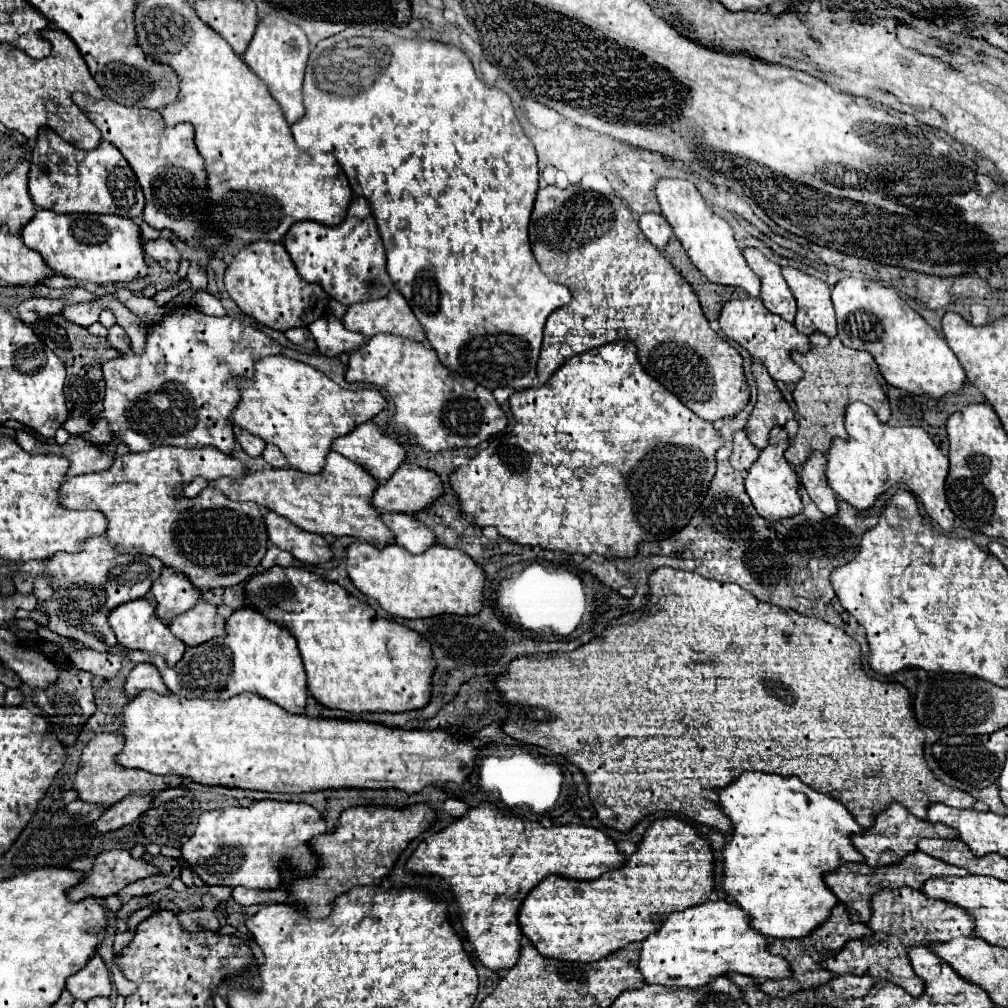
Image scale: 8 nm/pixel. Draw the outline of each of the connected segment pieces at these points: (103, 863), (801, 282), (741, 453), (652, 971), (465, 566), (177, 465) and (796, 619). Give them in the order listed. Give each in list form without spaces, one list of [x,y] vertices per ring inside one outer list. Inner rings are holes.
[[[110,850],[96,856],[94,868],[84,880],[70,890],[70,900],[80,902],[84,898],[108,898],[118,894],[124,886],[156,874],[156,866],[146,860],[136,860],[130,852]]]
[[[782,268],[782,276],[798,302],[798,314],[794,320],[796,328],[806,336],[812,332],[822,332],[830,338],[836,336],[836,316],[830,302],[830,286],[798,268]]]
[[[740,430],[734,434],[734,450],[732,450],[732,456],[730,456],[730,464],[736,468],[736,470],[748,470],[756,458],[758,458],[760,450],[756,446],[752,446],[752,442],[748,440],[746,432]]]
[[[710,900],[684,912],[670,914],[660,930],[642,942],[638,966],[646,984],[662,984],[668,988],[708,986],[708,982],[728,972],[768,980],[790,978],[790,964],[782,956],[770,954],[768,944],[770,940],[750,926],[750,916],[740,910],[740,906],[724,900]]]
[[[356,542],[346,550],[346,568],[356,588],[378,600],[378,604],[392,616],[414,620],[440,614],[468,616],[482,610],[486,574],[462,550],[434,544],[424,554],[416,556],[408,554],[408,550],[398,544],[388,544],[384,550],[378,550],[372,544]]]
[[[162,446],[148,452],[120,456],[104,472],[68,478],[60,490],[60,504],[70,510],[100,510],[110,522],[106,536],[110,544],[116,548],[116,552],[156,556],[164,562],[164,566],[170,566],[186,574],[196,588],[228,588],[254,576],[260,568],[260,560],[264,558],[270,546],[264,524],[264,508],[254,502],[234,502],[226,498],[220,490],[210,486],[196,498],[184,498],[182,490],[196,476],[211,481],[222,476],[242,478],[242,474],[246,472],[248,468],[240,460],[236,460],[234,456],[226,456],[216,448]]]
[[[660,568],[660,570],[656,570],[656,572],[650,576],[648,586],[650,586],[650,596],[648,596],[650,606],[648,606],[646,610],[640,610],[640,612],[634,612],[634,614],[624,614],[622,618],[612,620],[610,626],[608,626],[608,630],[606,630],[600,638],[596,638],[596,640],[592,640],[592,642],[580,646],[580,648],[574,650],[574,652],[568,652],[568,654],[546,654],[546,656],[542,656],[542,658],[536,658],[536,656],[530,656],[530,658],[528,658],[528,656],[516,658],[516,660],[510,662],[508,672],[506,672],[504,676],[500,676],[498,682],[496,682],[500,694],[502,694],[502,698],[504,698],[504,704],[510,708],[510,718],[508,718],[506,724],[504,724],[504,732],[506,732],[508,736],[516,738],[518,742],[534,744],[534,746],[542,746],[542,748],[546,748],[546,750],[550,750],[550,752],[554,752],[554,754],[560,754],[560,756],[564,756],[568,762],[572,762],[574,766],[582,768],[582,772],[586,774],[586,778],[588,778],[588,782],[590,782],[590,798],[592,798],[592,804],[594,804],[594,808],[596,808],[596,812],[598,812],[598,818],[600,818],[608,828],[614,828],[614,830],[618,830],[618,832],[630,832],[630,830],[632,830],[644,816],[654,814],[654,812],[660,812],[660,810],[670,810],[670,812],[684,814],[684,816],[686,816],[688,820],[692,820],[692,822],[706,824],[706,826],[714,826],[714,828],[718,828],[718,830],[722,830],[722,832],[728,832],[728,830],[732,828],[732,822],[728,822],[728,816],[720,810],[720,806],[716,806],[716,794],[712,794],[712,790],[718,790],[718,788],[728,786],[730,782],[734,782],[734,780],[736,780],[742,772],[746,772],[746,770],[768,772],[768,774],[778,774],[778,776],[786,776],[786,778],[796,776],[796,778],[800,778],[804,784],[808,784],[810,788],[814,788],[816,792],[822,792],[822,794],[826,794],[826,796],[832,796],[832,798],[840,800],[840,802],[852,812],[852,816],[856,818],[856,822],[862,824],[862,828],[872,828],[876,814],[880,814],[882,810],[886,810],[892,802],[898,802],[898,804],[906,806],[914,816],[918,816],[918,818],[922,818],[922,820],[926,820],[926,816],[928,816],[928,806],[932,806],[932,804],[936,804],[936,802],[946,804],[946,806],[952,806],[952,808],[972,808],[972,806],[976,804],[976,798],[974,798],[974,796],[970,796],[968,792],[956,790],[954,786],[944,786],[944,782],[940,782],[940,780],[932,774],[930,766],[928,766],[926,760],[924,760],[924,740],[926,740],[926,736],[924,736],[924,732],[920,730],[920,726],[918,726],[918,722],[916,722],[916,718],[914,718],[914,714],[912,714],[912,700],[910,700],[908,690],[906,690],[902,684],[890,684],[890,682],[880,682],[880,680],[876,680],[876,678],[870,678],[870,676],[862,670],[862,664],[860,664],[860,644],[858,644],[852,636],[848,636],[842,628],[832,626],[832,624],[826,624],[826,622],[816,620],[816,618],[802,616],[802,614],[792,612],[792,610],[786,610],[786,608],[778,608],[778,606],[772,606],[772,604],[758,602],[750,592],[746,592],[744,588],[740,588],[740,586],[736,586],[736,584],[724,584],[724,582],[708,580],[708,578],[704,578],[704,576],[696,574],[696,572],[684,572],[684,570],[674,570],[674,568]]]

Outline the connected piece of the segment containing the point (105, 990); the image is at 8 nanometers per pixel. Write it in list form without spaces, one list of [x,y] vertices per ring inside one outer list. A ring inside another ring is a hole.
[[[96,954],[86,964],[86,968],[82,968],[74,976],[70,976],[66,980],[66,990],[74,998],[84,1000],[84,1002],[88,1002],[94,996],[110,996],[112,994],[112,980],[110,980],[110,972],[108,972],[106,964],[102,962],[102,958]]]

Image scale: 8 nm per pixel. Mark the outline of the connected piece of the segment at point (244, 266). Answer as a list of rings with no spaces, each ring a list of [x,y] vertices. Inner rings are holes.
[[[258,240],[244,246],[226,268],[224,284],[226,292],[244,314],[280,332],[310,326],[316,318],[326,314],[330,302],[330,296],[318,284],[310,284],[300,278],[290,254],[280,242]]]

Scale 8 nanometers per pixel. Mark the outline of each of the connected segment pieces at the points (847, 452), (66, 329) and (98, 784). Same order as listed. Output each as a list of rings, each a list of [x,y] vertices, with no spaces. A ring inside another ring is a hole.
[[[854,402],[846,408],[846,430],[850,438],[834,440],[826,454],[828,484],[844,502],[856,506],[856,510],[868,510],[890,486],[902,484],[924,504],[932,520],[936,520],[946,532],[952,530],[954,514],[946,502],[946,476],[950,464],[924,428],[892,428],[882,424],[870,406]]]
[[[46,316],[40,318],[34,326],[34,332],[40,336],[40,340],[56,352],[56,356],[66,364],[66,384],[64,384],[64,396],[68,402],[70,416],[86,416],[90,420],[96,420],[104,406],[104,378],[102,378],[102,364],[118,358],[120,352],[108,344],[106,338],[92,336],[86,328],[76,326],[74,322],[68,322],[64,316]]]
[[[96,734],[88,746],[82,752],[82,768],[76,776],[74,788],[80,796],[80,800],[84,802],[94,802],[94,804],[106,804],[112,806],[116,802],[120,802],[122,798],[130,796],[130,794],[148,794],[148,792],[162,792],[166,788],[174,788],[174,786],[182,786],[182,776],[176,774],[166,774],[166,776],[156,776],[156,774],[148,774],[144,770],[130,770],[130,768],[122,768],[116,762],[116,754],[120,754],[124,746],[124,738],[120,738],[120,734]]]

